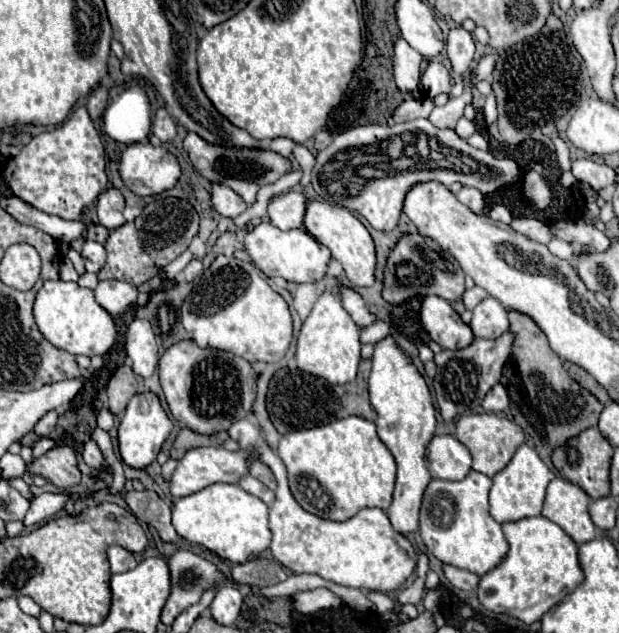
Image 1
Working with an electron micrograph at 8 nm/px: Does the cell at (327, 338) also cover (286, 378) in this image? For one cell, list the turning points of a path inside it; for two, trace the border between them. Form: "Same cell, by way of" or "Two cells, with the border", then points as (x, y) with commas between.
Two cells, with the border (294, 367), (299, 368), (301, 371), (306, 371), (307, 373), (314, 375), (315, 377), (322, 377), (323, 379), (326, 379), (329, 383), (337, 385)

